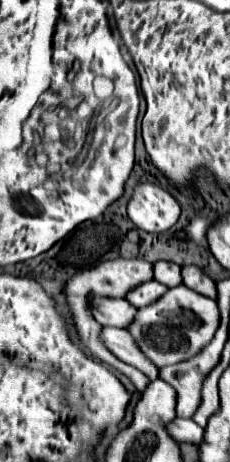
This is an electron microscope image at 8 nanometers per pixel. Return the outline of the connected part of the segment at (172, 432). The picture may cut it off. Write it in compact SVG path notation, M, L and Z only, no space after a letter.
M175 418L169 424L165 424L169 436L173 436L173 440L177 442L191 442L191 444L199 444L203 440L203 428L199 424L195 424L193 420L185 420L185 418Z

